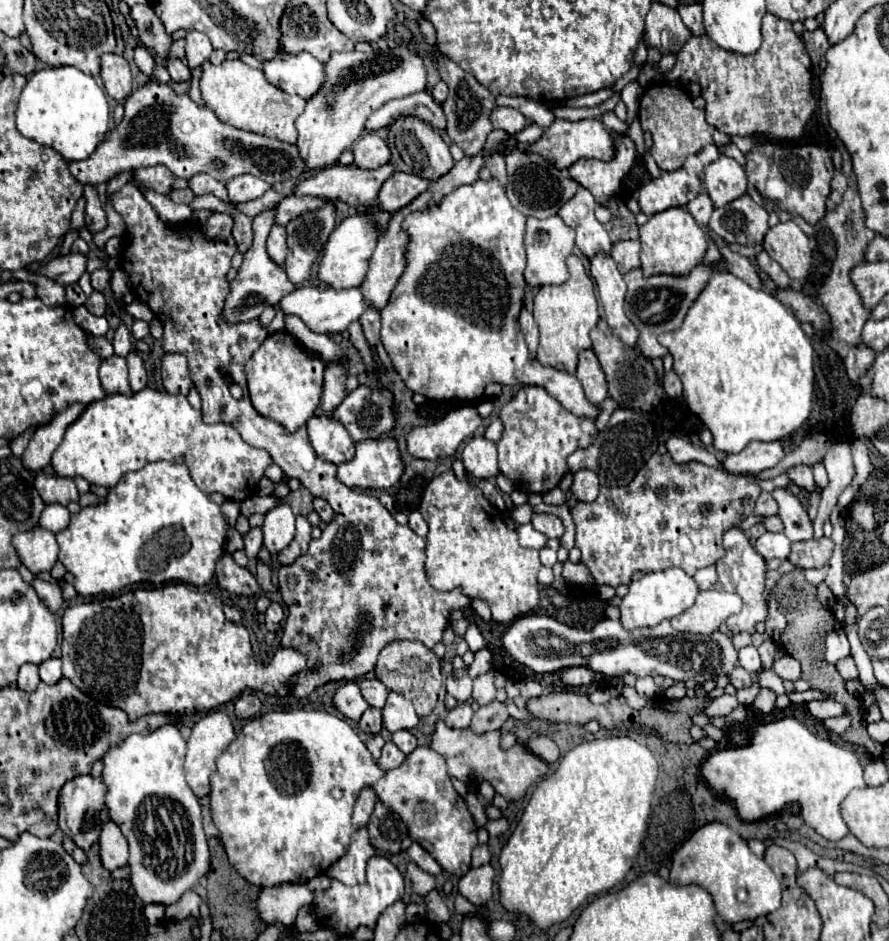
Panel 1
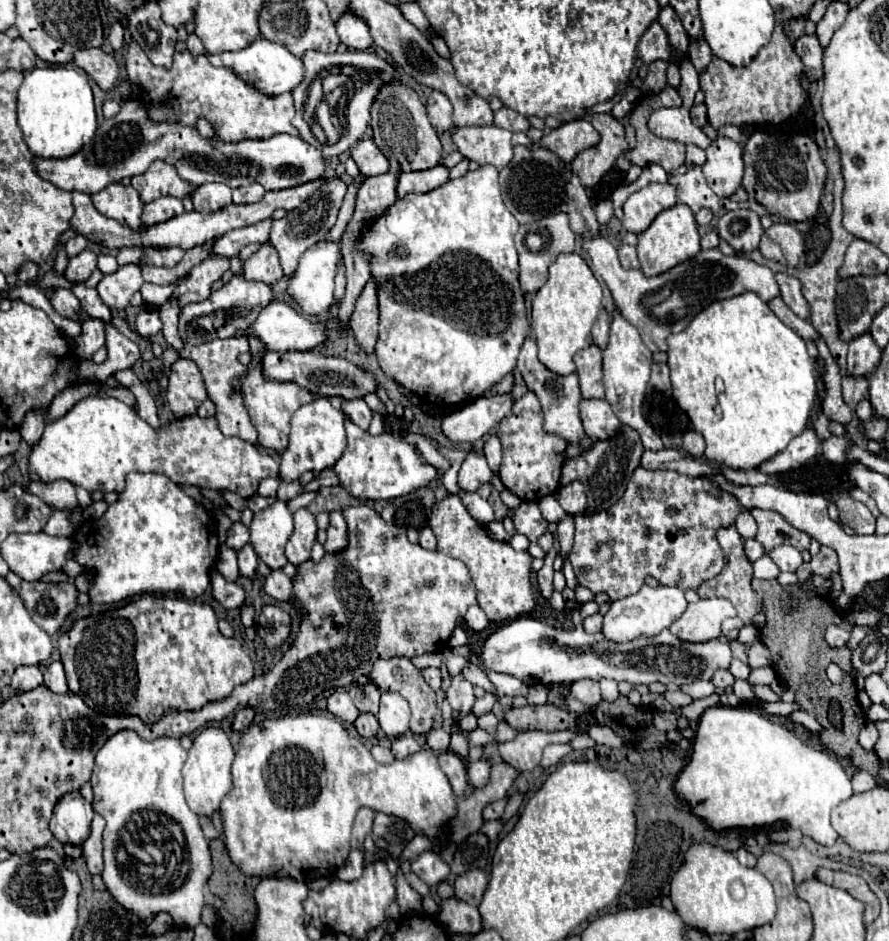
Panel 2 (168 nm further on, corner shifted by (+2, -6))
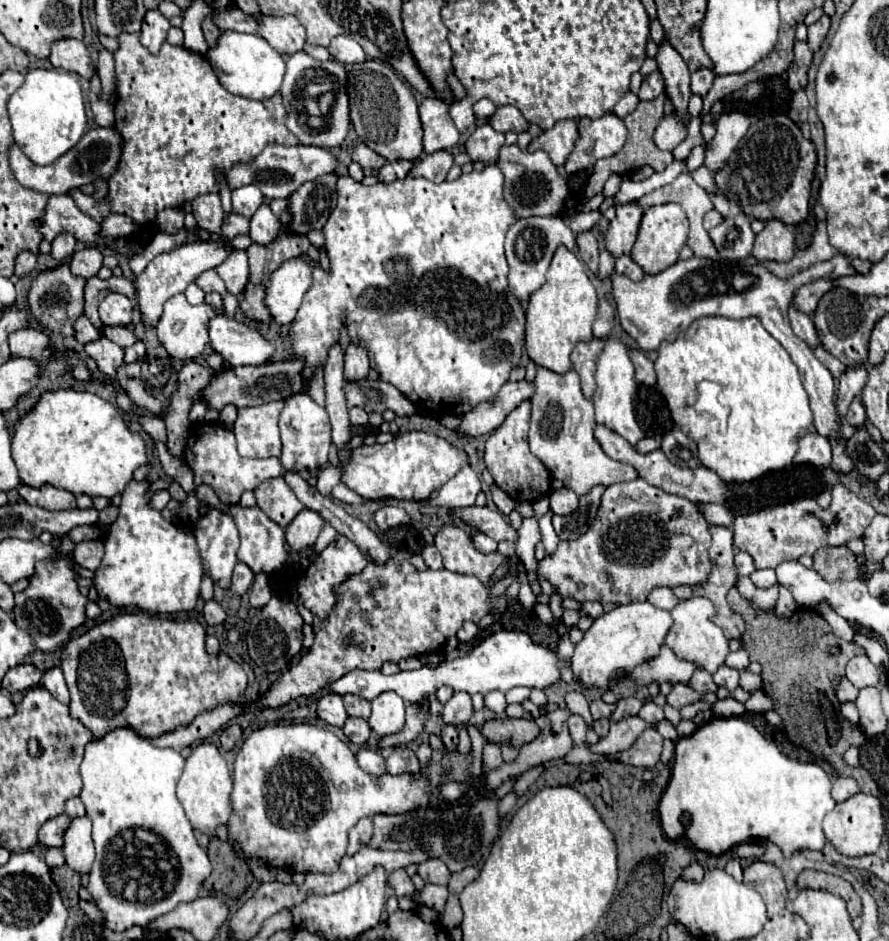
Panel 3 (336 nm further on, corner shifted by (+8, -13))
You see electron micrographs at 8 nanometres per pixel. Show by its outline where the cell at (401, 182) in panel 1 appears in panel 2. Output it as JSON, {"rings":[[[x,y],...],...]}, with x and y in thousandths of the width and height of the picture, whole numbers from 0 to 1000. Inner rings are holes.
{"rings":[[[493,175],[481,182],[461,182],[448,186],[448,209],[454,211],[461,205],[479,205],[493,201],[497,194],[504,192],[504,180],[499,175]]]}

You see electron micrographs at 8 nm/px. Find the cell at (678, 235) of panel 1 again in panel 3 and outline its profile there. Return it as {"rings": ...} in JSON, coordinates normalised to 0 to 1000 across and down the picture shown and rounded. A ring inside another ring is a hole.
{"rings":[[[756,215],[742,217],[742,219],[729,219],[722,227],[718,253],[713,257],[709,274],[727,291],[740,291],[742,287],[756,283],[763,276],[763,268],[772,259],[772,253],[774,253],[774,232],[765,219],[760,219]]]}

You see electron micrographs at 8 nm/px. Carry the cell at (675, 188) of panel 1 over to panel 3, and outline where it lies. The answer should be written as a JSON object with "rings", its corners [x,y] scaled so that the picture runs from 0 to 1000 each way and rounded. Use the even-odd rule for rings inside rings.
{"rings":[[[695,217],[693,219],[693,232],[686,236],[684,247],[682,247],[682,266],[691,274],[709,270],[715,257],[715,251],[718,251],[722,225],[724,221],[718,217]]]}

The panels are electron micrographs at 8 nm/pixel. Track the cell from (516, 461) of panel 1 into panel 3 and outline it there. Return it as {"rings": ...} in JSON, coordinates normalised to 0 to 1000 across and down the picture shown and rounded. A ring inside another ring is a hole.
{"rings":[[[596,425],[587,427],[580,436],[576,436],[569,442],[567,451],[562,455],[558,455],[556,461],[549,463],[544,491],[547,491],[547,497],[551,499],[558,516],[562,516],[571,527],[576,527],[578,531],[601,533],[605,527],[619,525],[621,508],[619,508],[619,502],[614,499],[614,495],[594,476],[594,448],[596,448]]]}

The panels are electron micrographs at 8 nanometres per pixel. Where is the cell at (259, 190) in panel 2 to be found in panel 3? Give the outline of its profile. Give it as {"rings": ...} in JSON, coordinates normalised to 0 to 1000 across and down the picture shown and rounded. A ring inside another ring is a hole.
{"rings":[[[270,198],[261,202],[261,225],[281,232],[290,223],[295,213],[297,208],[292,206],[292,202],[288,202],[288,198]]]}

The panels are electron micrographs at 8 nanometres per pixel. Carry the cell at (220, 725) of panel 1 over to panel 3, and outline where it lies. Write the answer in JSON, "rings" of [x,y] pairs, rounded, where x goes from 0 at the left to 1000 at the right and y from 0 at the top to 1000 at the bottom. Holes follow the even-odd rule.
{"rings":[[[225,791],[216,797],[214,806],[209,808],[209,816],[200,829],[198,846],[214,871],[214,876],[229,884],[232,888],[241,888],[243,880],[247,876],[254,876],[261,867],[261,854],[259,854],[259,842],[261,842],[261,827],[254,814],[254,808],[247,803],[245,795],[241,791]]]}

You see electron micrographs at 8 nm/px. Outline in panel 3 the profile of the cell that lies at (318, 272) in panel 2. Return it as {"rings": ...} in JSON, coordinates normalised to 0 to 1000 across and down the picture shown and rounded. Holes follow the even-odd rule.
{"rings":[[[328,274],[317,278],[299,300],[297,325],[313,344],[326,344],[340,323],[340,315],[351,302],[349,285],[342,276]]]}

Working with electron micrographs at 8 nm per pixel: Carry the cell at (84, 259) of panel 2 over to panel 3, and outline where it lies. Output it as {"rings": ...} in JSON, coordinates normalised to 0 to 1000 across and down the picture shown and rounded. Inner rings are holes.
{"rings":[[[94,264],[90,268],[83,268],[81,270],[81,276],[79,276],[79,283],[81,283],[81,291],[83,293],[92,293],[92,295],[103,295],[108,293],[108,289],[115,285],[115,278],[112,278],[112,266],[110,264]]]}

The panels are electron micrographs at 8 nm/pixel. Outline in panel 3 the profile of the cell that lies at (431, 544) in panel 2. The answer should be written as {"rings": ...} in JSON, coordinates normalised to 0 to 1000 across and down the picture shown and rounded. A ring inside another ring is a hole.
{"rings":[[[479,580],[479,582],[475,584],[475,593],[477,593],[479,601],[486,604],[486,606],[497,606],[497,604],[499,604],[497,591],[495,591],[495,587],[490,584],[490,580]]]}

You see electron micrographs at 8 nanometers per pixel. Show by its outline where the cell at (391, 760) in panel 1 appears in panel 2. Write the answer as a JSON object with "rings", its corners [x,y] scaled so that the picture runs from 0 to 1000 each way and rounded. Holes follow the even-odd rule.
{"rings":[[[421,792],[418,794],[418,804],[425,809],[425,811],[441,811],[443,809],[443,802],[439,796],[432,796],[427,792]]]}

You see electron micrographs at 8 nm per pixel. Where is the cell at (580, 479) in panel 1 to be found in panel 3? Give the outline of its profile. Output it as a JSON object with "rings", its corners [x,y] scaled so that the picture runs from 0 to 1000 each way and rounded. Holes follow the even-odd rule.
{"rings":[[[639,519],[625,521],[619,525],[619,540],[623,546],[643,546],[650,540],[650,527]]]}

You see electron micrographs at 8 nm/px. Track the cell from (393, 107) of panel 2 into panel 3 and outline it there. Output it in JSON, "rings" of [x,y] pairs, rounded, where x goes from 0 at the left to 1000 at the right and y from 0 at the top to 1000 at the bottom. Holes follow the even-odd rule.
{"rings":[[[409,64],[405,68],[396,68],[391,74],[391,87],[389,87],[389,100],[394,108],[394,128],[400,138],[400,142],[409,149],[414,157],[432,166],[436,172],[443,170],[470,170],[475,164],[475,132],[470,123],[470,111],[463,100],[463,96],[448,83],[448,79],[430,64]]]}

